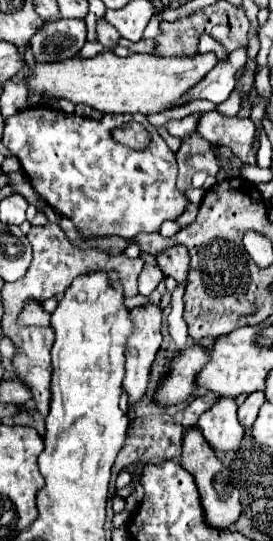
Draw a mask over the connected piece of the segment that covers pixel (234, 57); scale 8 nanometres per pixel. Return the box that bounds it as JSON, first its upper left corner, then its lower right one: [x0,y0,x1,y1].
[192,45,248,105]

